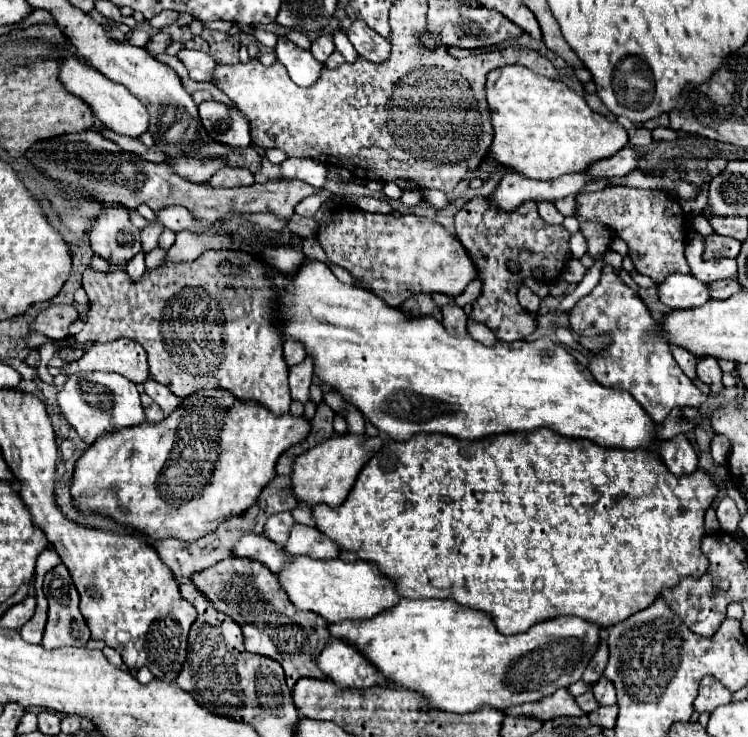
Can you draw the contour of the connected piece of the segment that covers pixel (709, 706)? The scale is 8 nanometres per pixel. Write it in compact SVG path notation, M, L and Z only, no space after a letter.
M706 677L706 679L702 679L702 683L700 683L700 693L698 693L696 701L694 701L694 709L696 709L698 713L712 713L716 707L726 705L726 703L730 703L730 701L732 701L732 693L726 691L726 689L718 683L718 679Z

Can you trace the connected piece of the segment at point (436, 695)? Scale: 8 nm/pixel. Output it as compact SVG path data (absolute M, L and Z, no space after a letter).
M402 599L398 605L372 619L334 623L330 625L330 633L356 645L394 685L418 691L432 707L450 713L472 713L480 705L504 711L552 695L556 689L580 681L600 643L600 627L580 617L552 617L532 625L526 633L510 637L498 633L492 621L490 615L466 609L450 599Z

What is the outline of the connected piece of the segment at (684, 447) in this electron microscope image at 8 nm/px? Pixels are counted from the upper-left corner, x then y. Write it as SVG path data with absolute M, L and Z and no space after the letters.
M676 435L676 437L668 439L668 441L662 441L660 443L660 455L662 455L666 467L676 477L686 475L686 473L692 473L698 467L696 451L690 445L690 441L688 441L686 435Z

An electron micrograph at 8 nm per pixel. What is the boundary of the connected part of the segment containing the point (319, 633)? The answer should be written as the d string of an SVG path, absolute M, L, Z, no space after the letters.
M230 557L190 575L190 579L216 611L232 617L242 627L246 651L270 657L284 667L290 689L302 677L326 679L316 659L330 639L328 623L312 611L296 609L278 583L278 577L264 563L246 557Z

